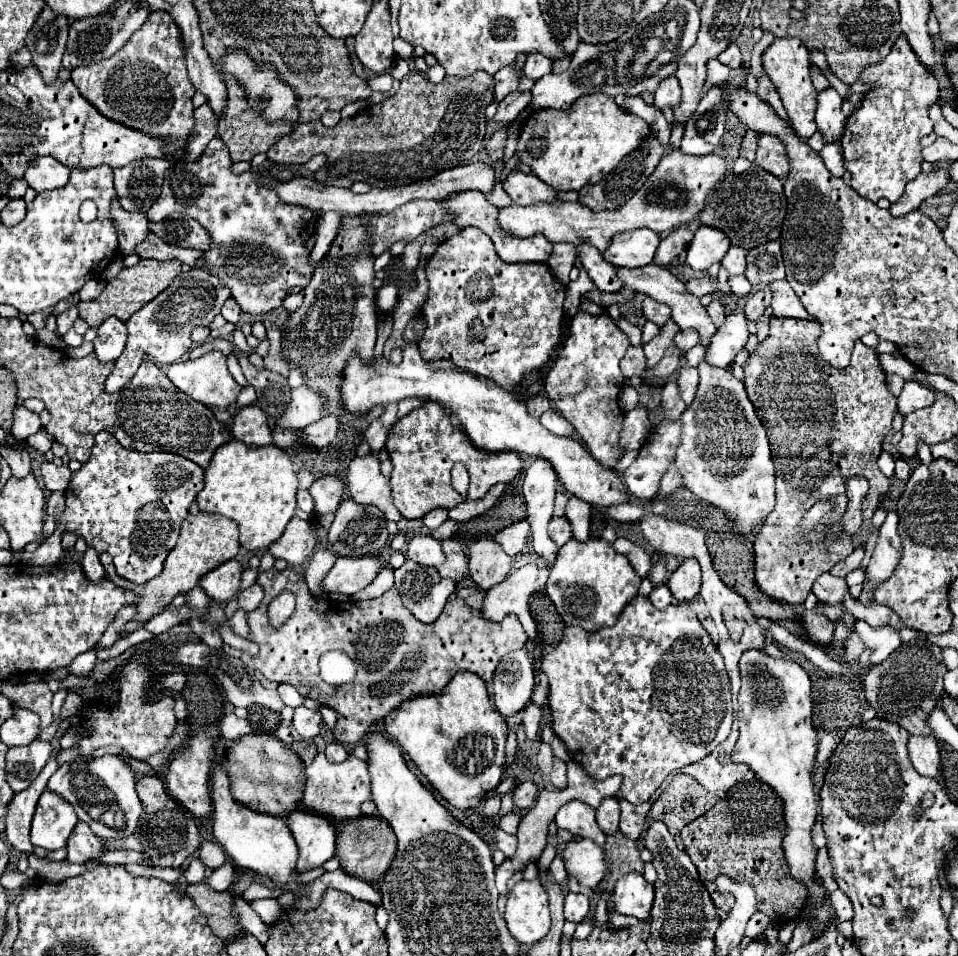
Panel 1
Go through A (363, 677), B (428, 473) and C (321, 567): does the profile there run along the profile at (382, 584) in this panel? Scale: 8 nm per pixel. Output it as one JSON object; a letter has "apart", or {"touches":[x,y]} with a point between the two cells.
{"A":{"touches":[372,598]},"B":"apart","C":"apart"}

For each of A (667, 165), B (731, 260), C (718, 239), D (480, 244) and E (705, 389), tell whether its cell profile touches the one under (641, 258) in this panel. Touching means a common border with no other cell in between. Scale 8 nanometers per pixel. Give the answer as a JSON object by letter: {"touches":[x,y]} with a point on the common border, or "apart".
{"A":{"touches":[626,232]},"B":"apart","C":"apart","D":"apart","E":"apart"}

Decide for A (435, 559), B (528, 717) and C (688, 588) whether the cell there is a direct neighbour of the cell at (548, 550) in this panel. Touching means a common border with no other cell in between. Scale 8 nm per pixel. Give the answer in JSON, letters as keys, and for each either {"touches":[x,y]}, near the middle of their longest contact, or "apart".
{"A":"apart","B":"apart","C":"apart"}

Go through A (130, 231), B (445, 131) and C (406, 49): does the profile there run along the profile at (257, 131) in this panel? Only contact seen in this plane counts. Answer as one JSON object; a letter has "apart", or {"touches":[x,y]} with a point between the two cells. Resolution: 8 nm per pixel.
{"A":"apart","B":{"touches":[280,138]},"C":"apart"}

